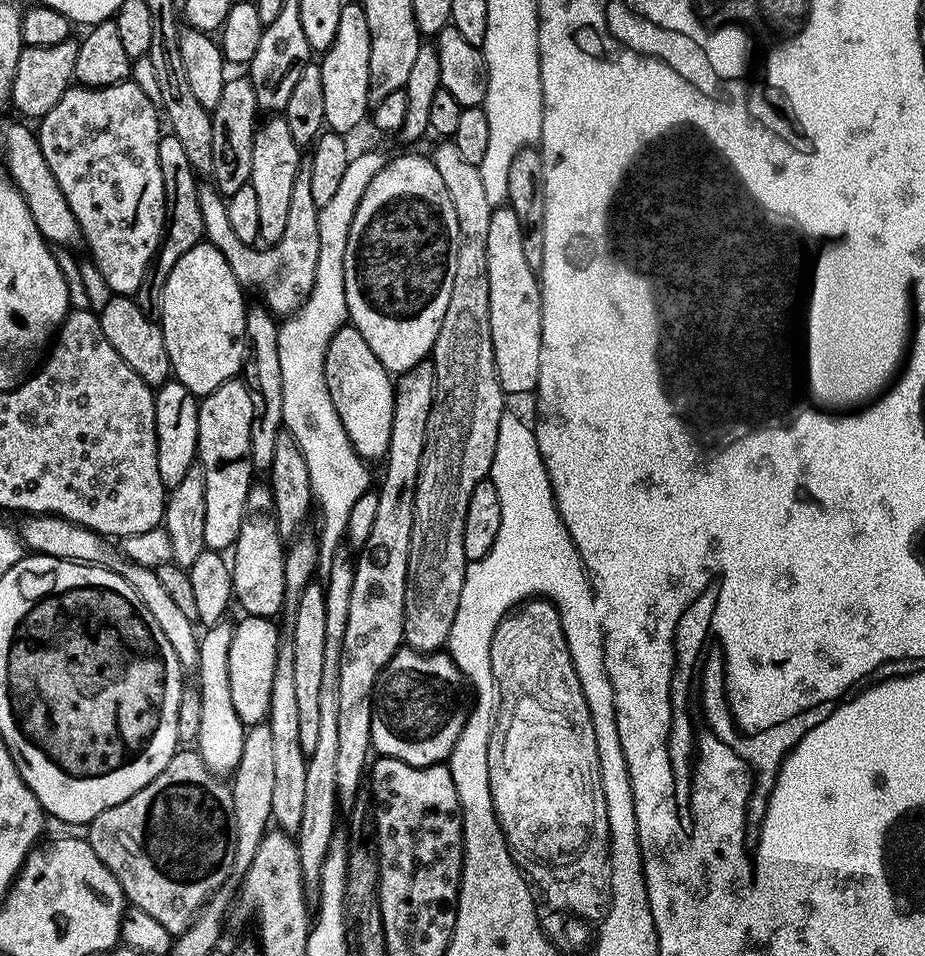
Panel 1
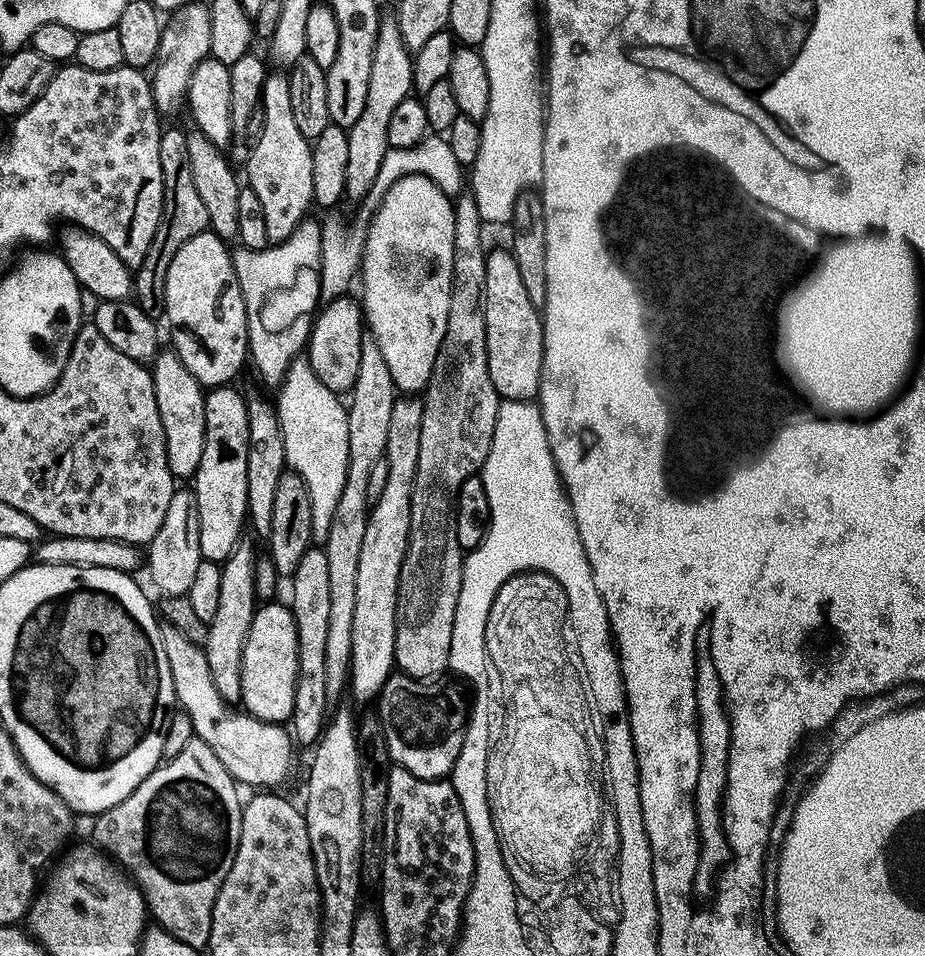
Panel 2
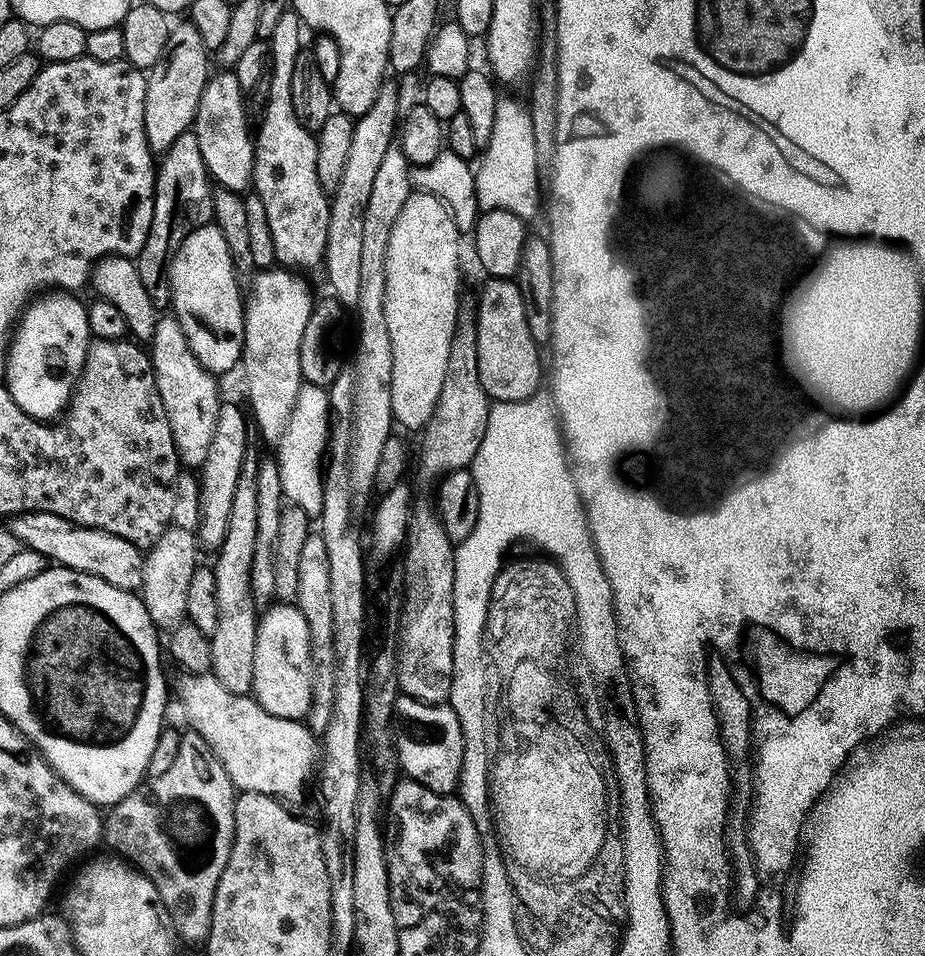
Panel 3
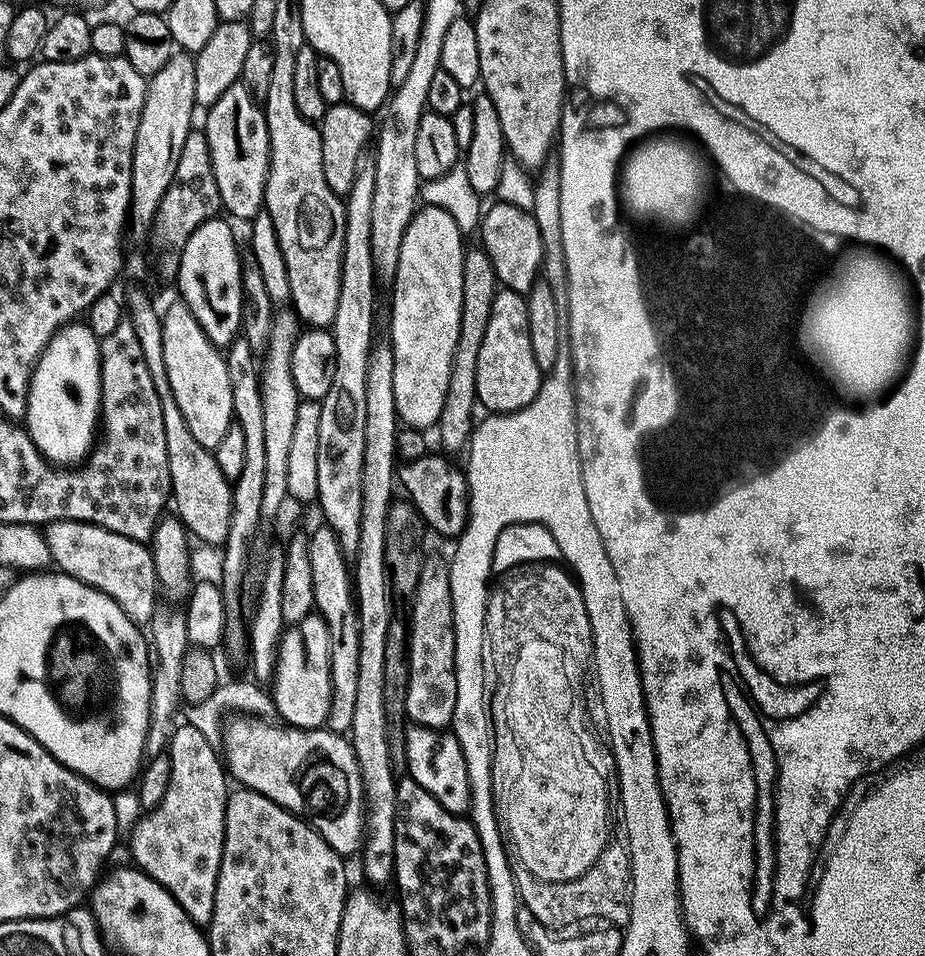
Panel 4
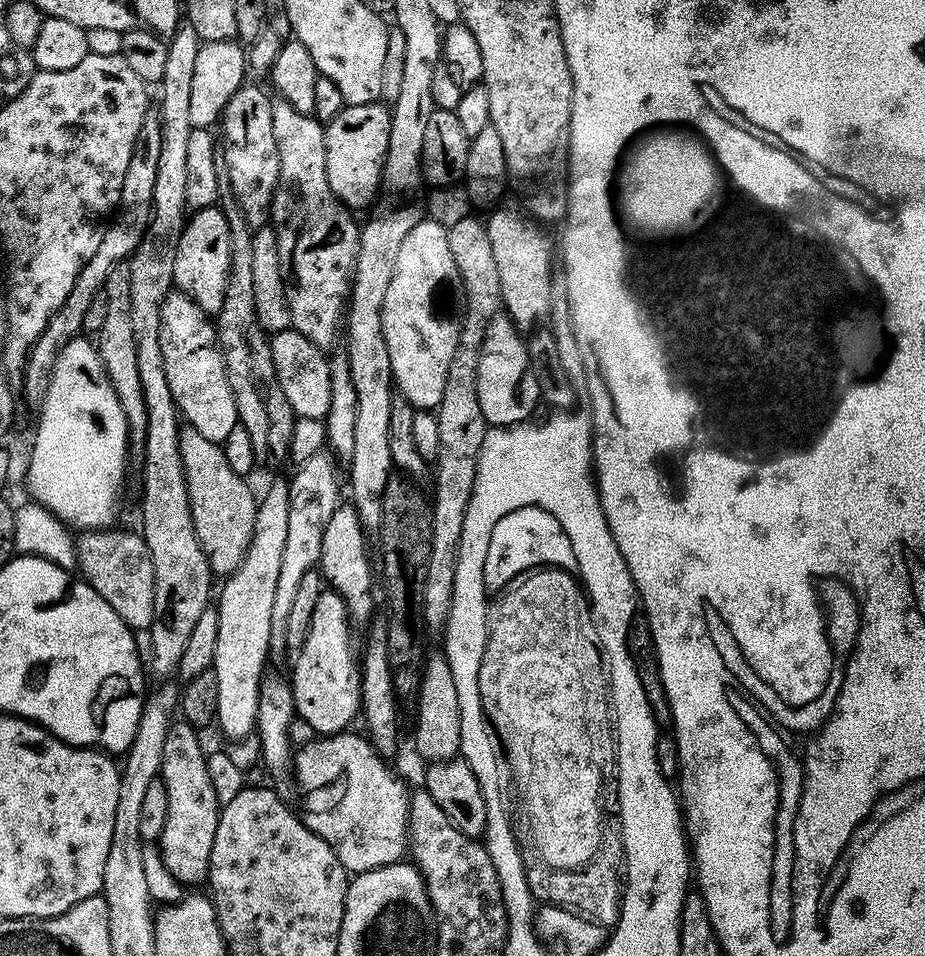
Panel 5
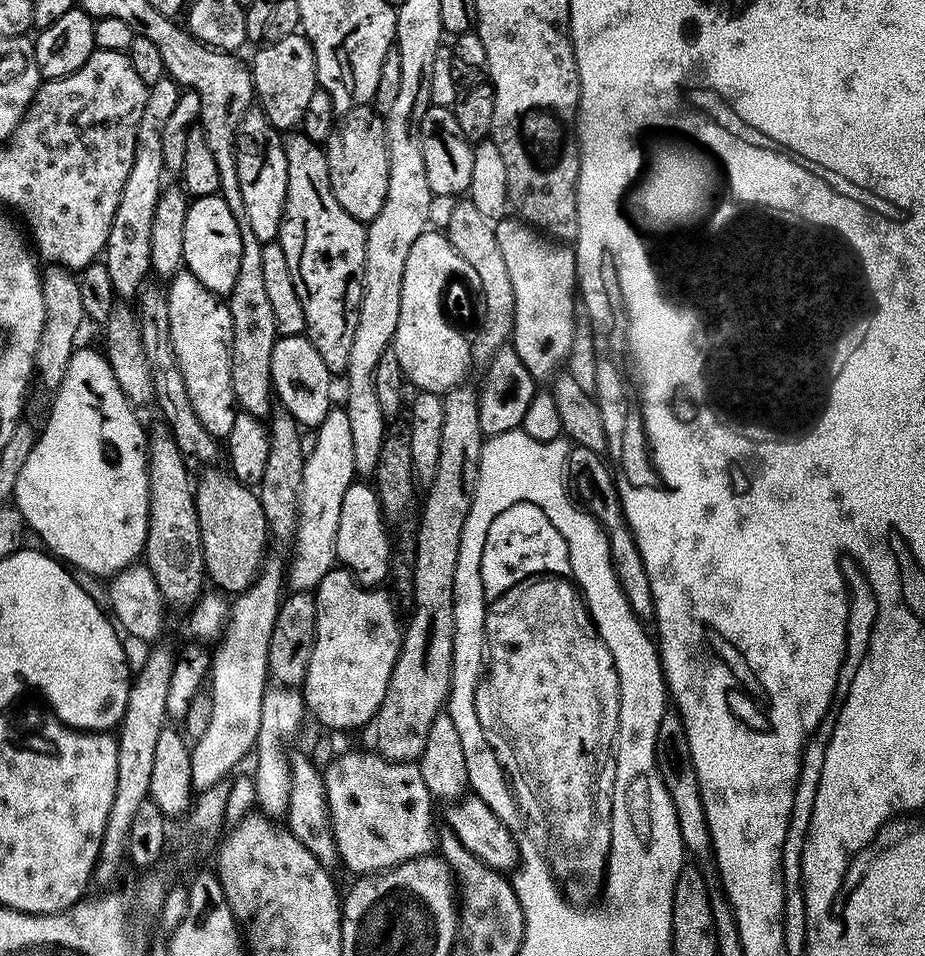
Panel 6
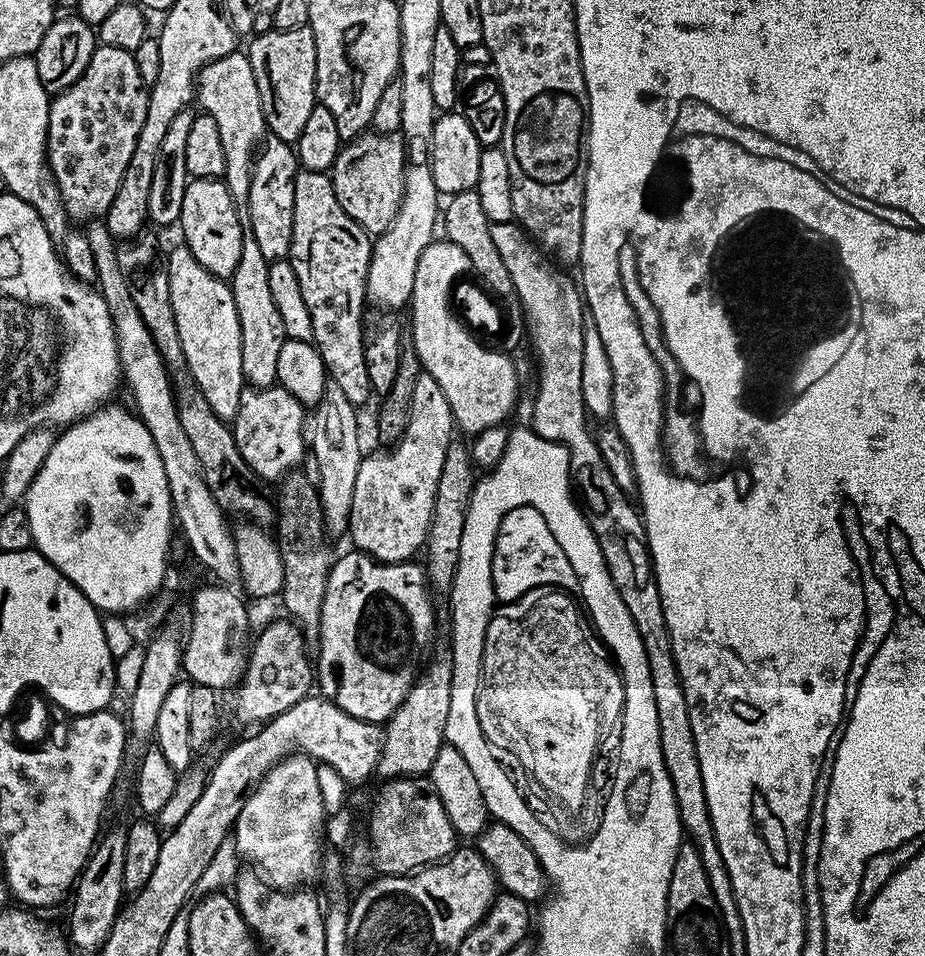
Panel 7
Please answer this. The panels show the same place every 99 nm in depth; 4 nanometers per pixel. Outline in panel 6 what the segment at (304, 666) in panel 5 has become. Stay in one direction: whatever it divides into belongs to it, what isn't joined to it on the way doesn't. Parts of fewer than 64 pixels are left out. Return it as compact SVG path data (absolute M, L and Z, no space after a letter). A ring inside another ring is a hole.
M333 566L325 577L322 578L319 591L336 592L340 600L352 600L352 605L344 604L341 608L335 608L328 604L319 609L318 632L321 637L332 636L335 632L349 632L352 640L356 643L356 673L352 680L344 680L340 671L344 664L340 660L317 659L308 668L308 677L304 680L302 691L307 711L312 712L328 728L360 728L363 724L371 725L376 719L376 712L382 706L382 698L386 698L386 686L390 682L390 674L396 665L396 659L400 653L402 643L402 620L396 617L396 608L392 600L384 590L373 590L360 585L355 576L343 566Z

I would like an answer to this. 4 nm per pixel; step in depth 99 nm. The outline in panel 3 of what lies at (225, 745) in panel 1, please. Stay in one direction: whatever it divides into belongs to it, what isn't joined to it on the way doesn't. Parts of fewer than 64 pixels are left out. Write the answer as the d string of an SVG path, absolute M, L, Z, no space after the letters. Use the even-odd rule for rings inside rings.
M241 482L234 486L234 502L230 502L228 524L224 527L226 538L215 553L216 597L218 598L218 626L210 637L212 641L211 675L218 678L220 688L225 693L233 692L239 696L251 693L254 682L254 646L256 645L256 625L258 623L258 605L252 597L250 586L250 562L254 562L254 538L258 538L258 490L255 483Z

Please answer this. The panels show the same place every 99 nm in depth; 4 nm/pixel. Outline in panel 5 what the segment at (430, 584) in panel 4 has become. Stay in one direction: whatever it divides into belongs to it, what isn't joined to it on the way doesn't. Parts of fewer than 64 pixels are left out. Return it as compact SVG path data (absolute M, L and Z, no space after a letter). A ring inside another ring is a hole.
M436 654L423 661L420 675L420 686L416 689L416 752L424 762L443 762L455 760L460 756L460 735L462 734L462 718L458 714L458 694L454 691L454 674L450 674L447 658Z

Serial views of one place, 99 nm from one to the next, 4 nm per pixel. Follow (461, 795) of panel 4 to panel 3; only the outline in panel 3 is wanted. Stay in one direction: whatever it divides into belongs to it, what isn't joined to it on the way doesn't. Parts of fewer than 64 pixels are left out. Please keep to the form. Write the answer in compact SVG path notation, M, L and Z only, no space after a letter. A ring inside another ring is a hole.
M401 695L396 701L396 716L404 719L401 724L399 721L396 732L396 749L403 775L434 790L439 796L455 793L460 783L464 739L454 710L447 703L423 704L413 696Z

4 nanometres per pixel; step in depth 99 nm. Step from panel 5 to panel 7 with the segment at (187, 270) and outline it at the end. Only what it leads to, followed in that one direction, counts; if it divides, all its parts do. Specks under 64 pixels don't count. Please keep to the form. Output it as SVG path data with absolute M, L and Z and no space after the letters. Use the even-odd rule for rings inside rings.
M192 178L187 181L178 228L184 231L183 243L190 254L194 254L194 258L198 258L198 262L202 262L210 274L221 278L232 277L238 266L238 258L242 258L242 229L238 227L238 214L223 179Z

